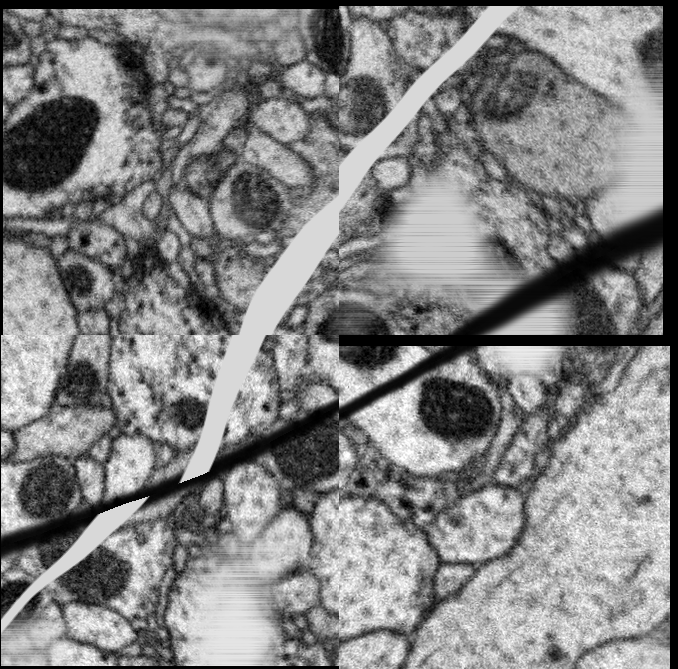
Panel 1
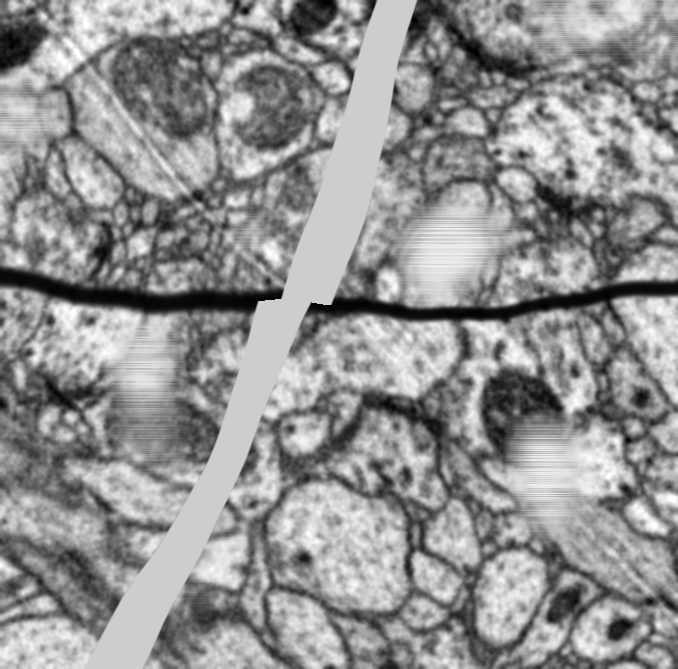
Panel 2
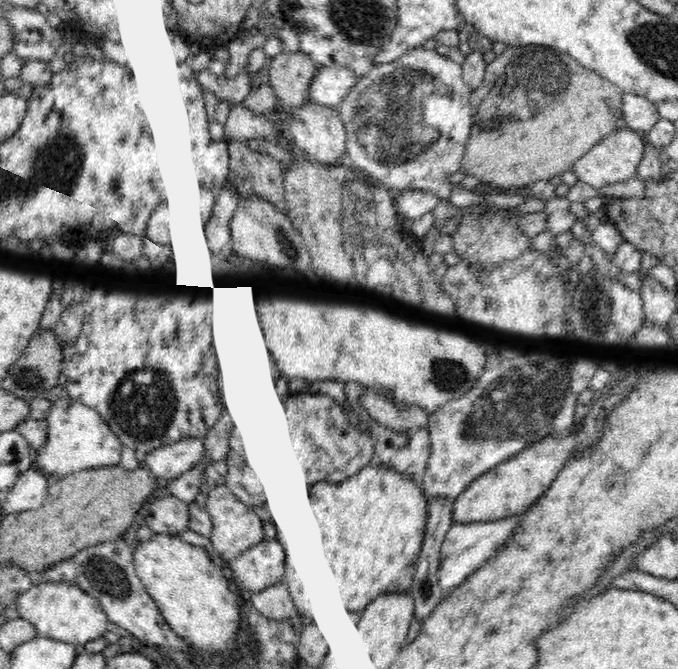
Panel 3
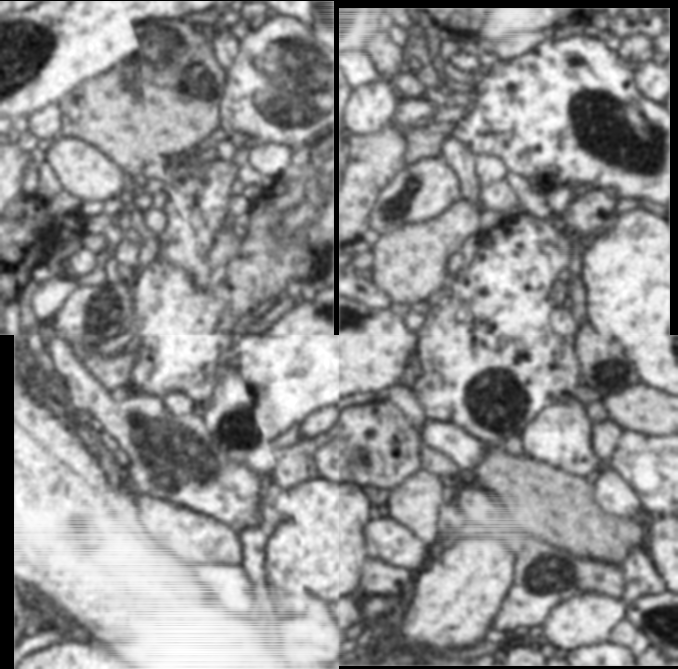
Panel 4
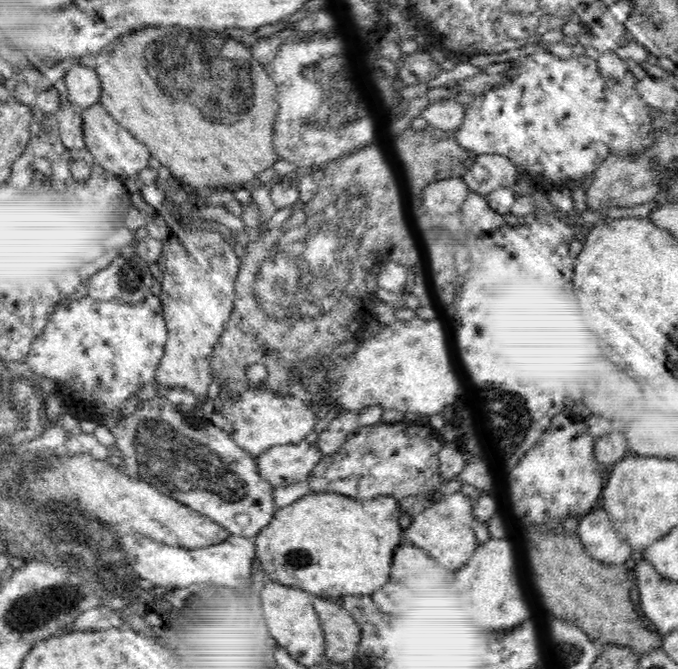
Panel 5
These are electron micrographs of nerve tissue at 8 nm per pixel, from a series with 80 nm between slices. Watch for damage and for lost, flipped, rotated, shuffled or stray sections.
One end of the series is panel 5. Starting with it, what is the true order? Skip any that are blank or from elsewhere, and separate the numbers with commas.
5, 2, 3, 4, 1

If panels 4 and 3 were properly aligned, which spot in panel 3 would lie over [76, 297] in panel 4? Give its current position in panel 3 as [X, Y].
[632, 299]

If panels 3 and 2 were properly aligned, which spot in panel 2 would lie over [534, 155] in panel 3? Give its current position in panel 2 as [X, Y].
[151, 162]

